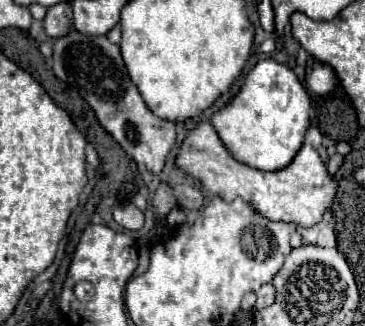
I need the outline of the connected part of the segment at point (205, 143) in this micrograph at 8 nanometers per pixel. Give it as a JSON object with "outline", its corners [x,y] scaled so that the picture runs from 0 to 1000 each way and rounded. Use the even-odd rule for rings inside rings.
{"outline":[[[556,359],[507,414],[479,482],[479,506],[529,537],[573,592],[600,598],[611,617],[638,617],[660,604],[721,666],[742,678],[803,678],[819,696],[852,696],[879,678],[890,641],[907,635],[923,586],[923,555],[896,531],[890,500],[874,488],[874,469],[847,439],[825,445],[819,469],[803,482],[786,518],[732,531],[638,488],[622,469],[616,445],[600,433],[578,377]]]}

